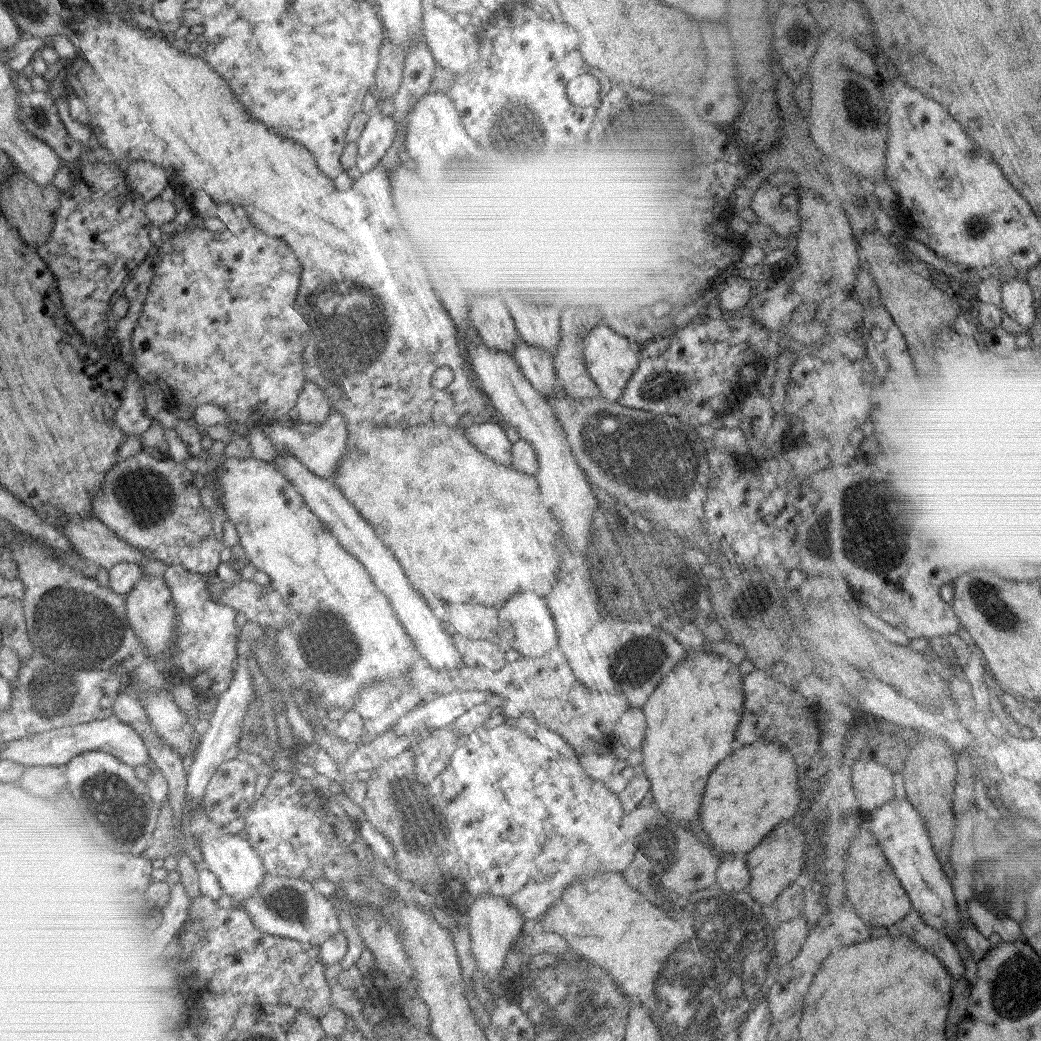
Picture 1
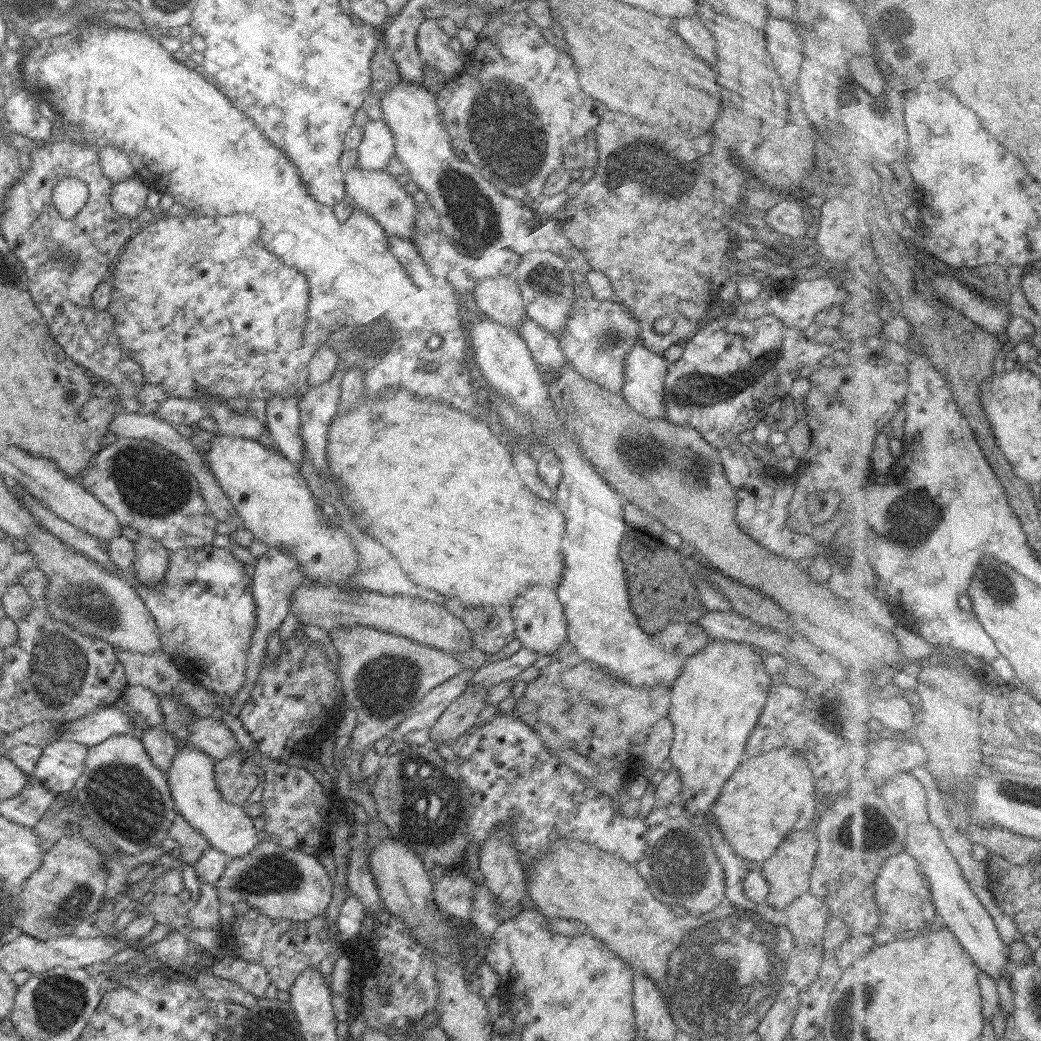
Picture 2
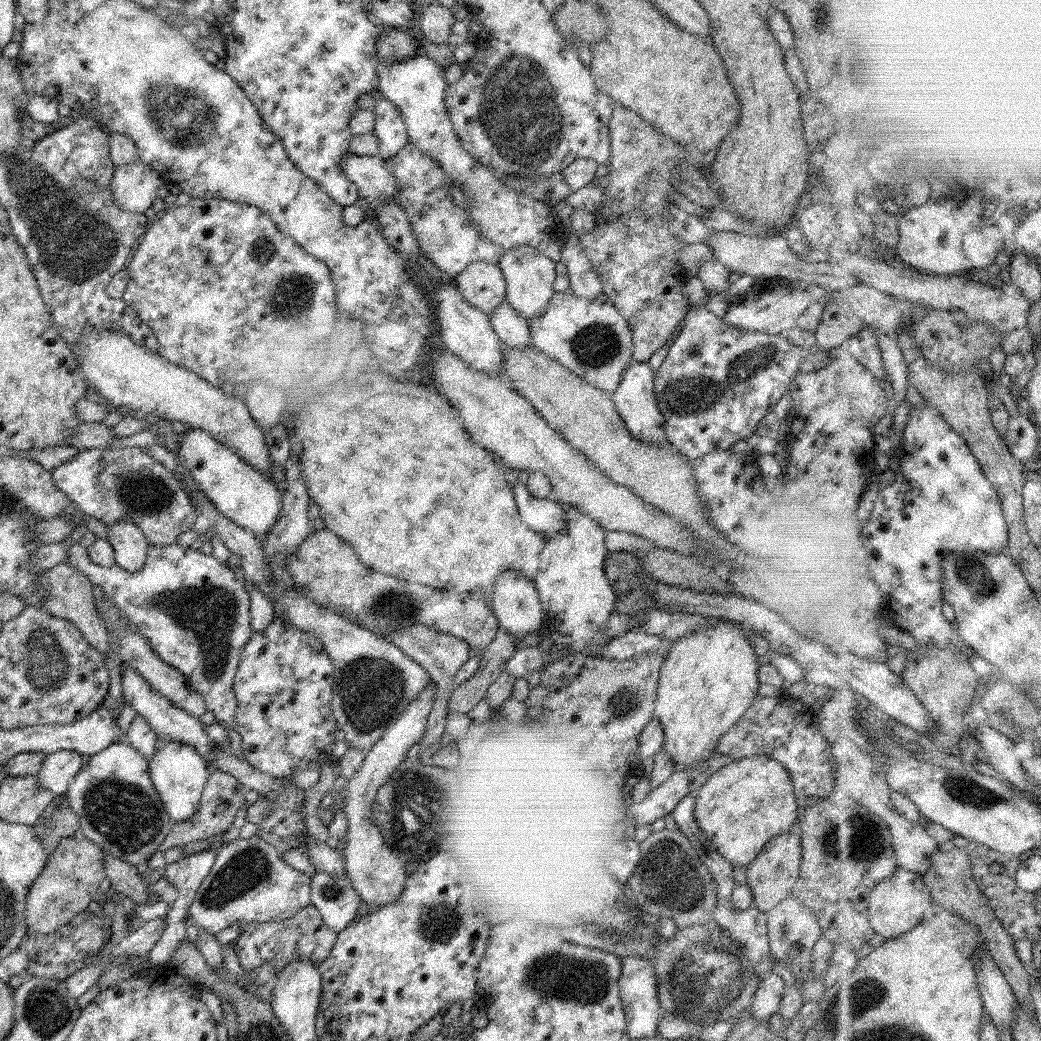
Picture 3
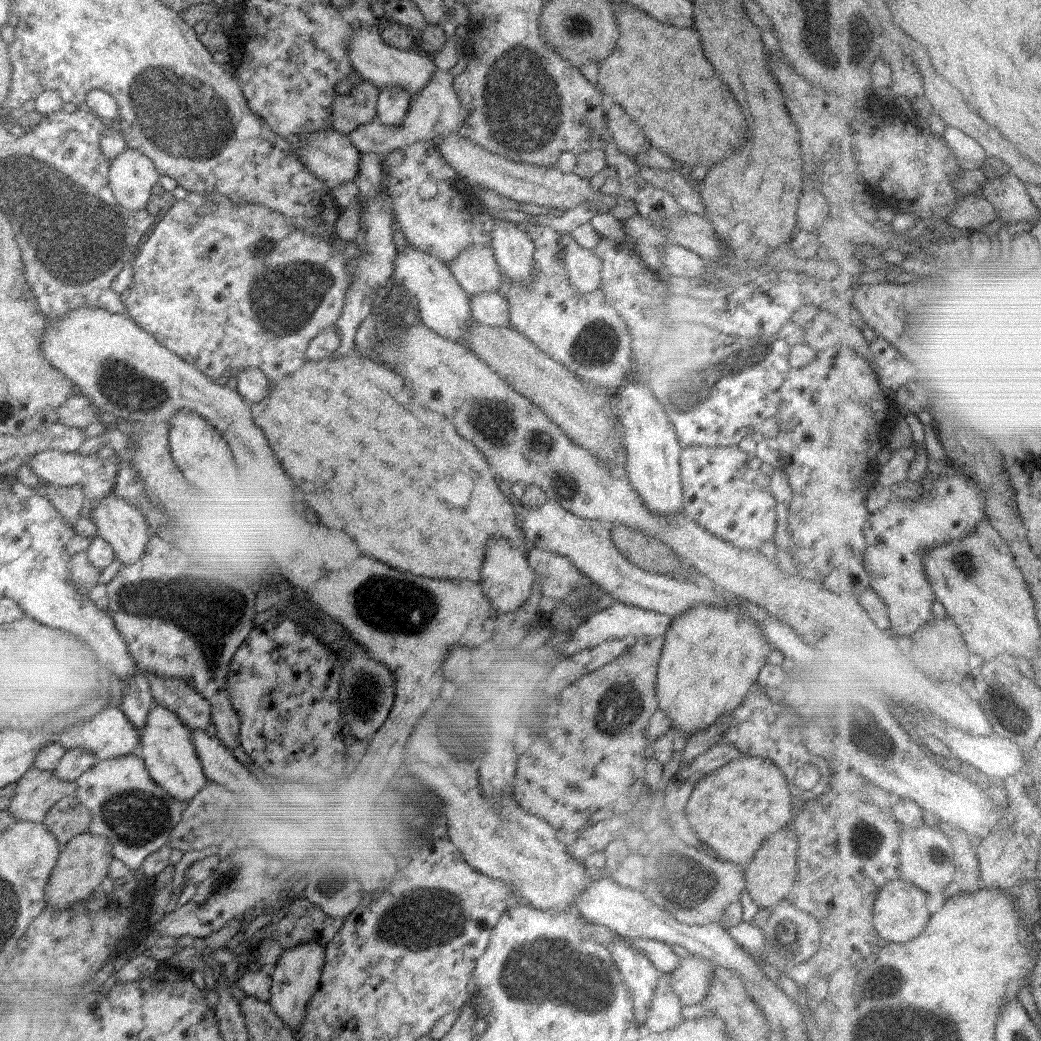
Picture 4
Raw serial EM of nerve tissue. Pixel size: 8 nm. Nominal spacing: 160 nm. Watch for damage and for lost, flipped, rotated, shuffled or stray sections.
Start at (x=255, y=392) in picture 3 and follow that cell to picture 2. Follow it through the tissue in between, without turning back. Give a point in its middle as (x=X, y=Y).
(x=282, y=421)

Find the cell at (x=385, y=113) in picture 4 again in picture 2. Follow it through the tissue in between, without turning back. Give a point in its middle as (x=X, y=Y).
(x=378, y=147)

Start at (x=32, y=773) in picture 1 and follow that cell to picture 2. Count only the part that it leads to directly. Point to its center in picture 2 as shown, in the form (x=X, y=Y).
(x=60, y=764)

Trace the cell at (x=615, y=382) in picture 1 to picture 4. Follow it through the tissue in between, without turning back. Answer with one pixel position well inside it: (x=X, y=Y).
(x=652, y=448)

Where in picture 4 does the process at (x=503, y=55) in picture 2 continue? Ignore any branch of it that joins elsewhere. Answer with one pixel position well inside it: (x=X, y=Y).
(x=522, y=101)

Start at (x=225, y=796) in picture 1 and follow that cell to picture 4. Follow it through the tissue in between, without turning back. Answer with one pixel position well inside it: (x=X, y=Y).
(x=208, y=820)

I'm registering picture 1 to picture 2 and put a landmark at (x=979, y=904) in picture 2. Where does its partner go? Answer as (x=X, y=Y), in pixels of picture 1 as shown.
(x=958, y=897)

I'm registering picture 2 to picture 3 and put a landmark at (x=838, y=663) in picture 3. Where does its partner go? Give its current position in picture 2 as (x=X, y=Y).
(x=851, y=657)

